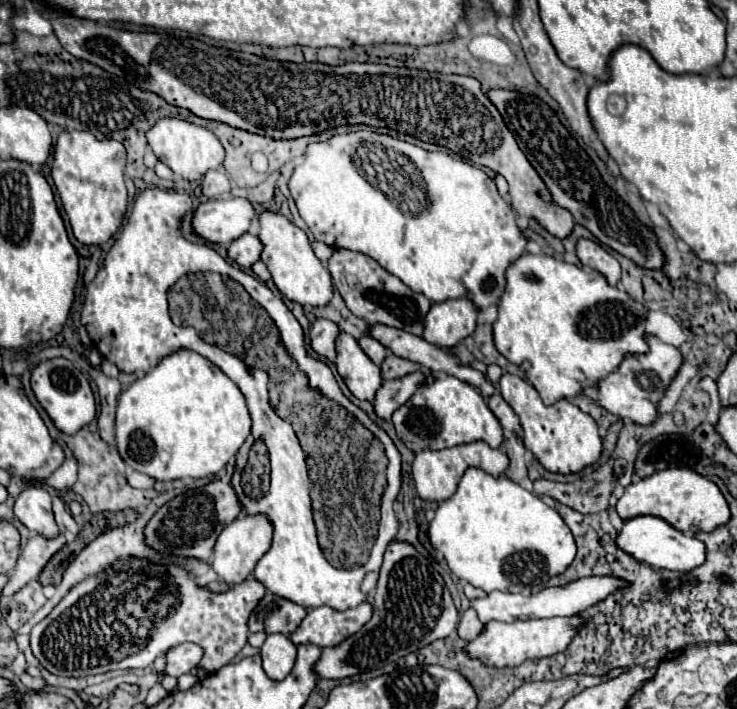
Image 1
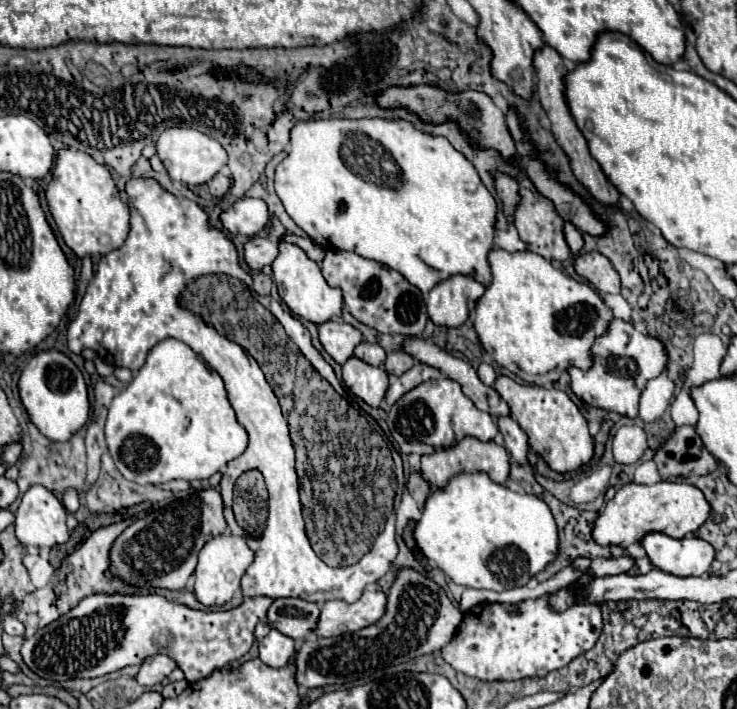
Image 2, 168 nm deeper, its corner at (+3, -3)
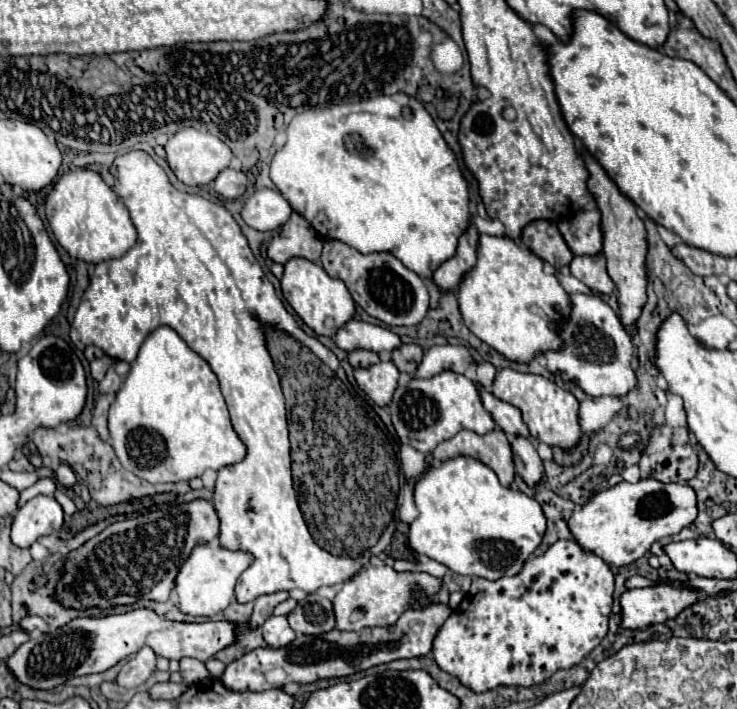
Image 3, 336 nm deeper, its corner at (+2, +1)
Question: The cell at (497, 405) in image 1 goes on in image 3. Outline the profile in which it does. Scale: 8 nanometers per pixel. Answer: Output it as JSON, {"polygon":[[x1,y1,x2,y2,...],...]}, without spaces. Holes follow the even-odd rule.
{"polygon":[[515,436,511,442,513,448,513,460,515,460,515,470,517,474,529,484,535,486,543,480,543,462,529,438]]}

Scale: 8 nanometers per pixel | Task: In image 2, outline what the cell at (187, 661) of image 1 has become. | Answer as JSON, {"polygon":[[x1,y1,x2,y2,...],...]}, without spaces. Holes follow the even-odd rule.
{"polygon":[[164,654,150,656,140,664,140,672,136,674,136,682,148,688,152,684,162,682,162,678,166,678,174,668,176,668,174,662,170,662,170,658,166,658]]}

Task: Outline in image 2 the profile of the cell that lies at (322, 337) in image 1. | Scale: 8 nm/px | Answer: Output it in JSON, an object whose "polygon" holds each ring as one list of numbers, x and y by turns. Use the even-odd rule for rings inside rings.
{"polygon":[[324,322,318,326,320,342,324,350,338,362,344,364,348,358,352,358,354,348,364,342,364,336,360,330,356,330,352,324,346,322]]}

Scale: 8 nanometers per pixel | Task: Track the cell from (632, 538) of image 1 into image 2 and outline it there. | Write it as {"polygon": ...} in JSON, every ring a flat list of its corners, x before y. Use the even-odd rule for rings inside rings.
{"polygon":[[654,532,646,534,642,546,656,568,684,578,706,574,714,560,714,548,696,536,676,540]]}

